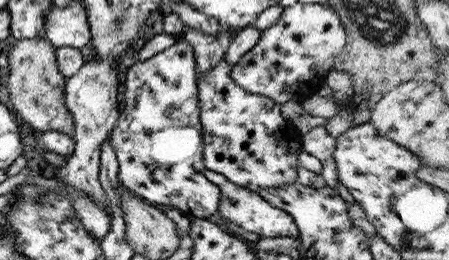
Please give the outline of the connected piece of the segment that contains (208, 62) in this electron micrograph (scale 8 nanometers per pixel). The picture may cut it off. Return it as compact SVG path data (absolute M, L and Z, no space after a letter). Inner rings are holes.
M183 25L179 36L194 51L195 71L197 74L204 74L204 72L208 72L213 66L216 66L219 60L223 59L230 42L228 28L226 27L216 36L208 36Z

